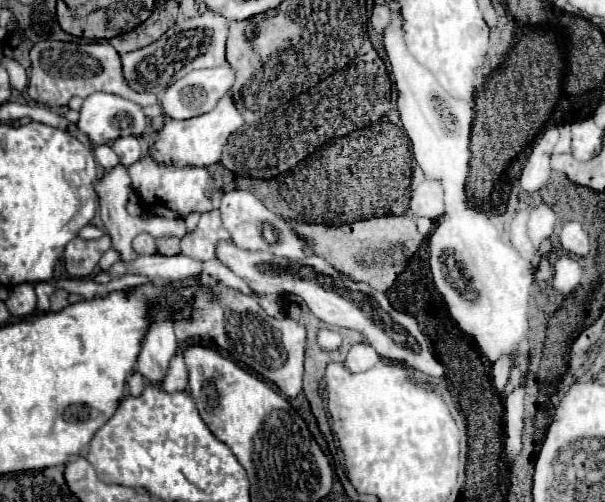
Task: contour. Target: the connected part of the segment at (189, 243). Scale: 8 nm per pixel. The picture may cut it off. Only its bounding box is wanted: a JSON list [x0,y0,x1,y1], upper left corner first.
[181,211,231,259]

